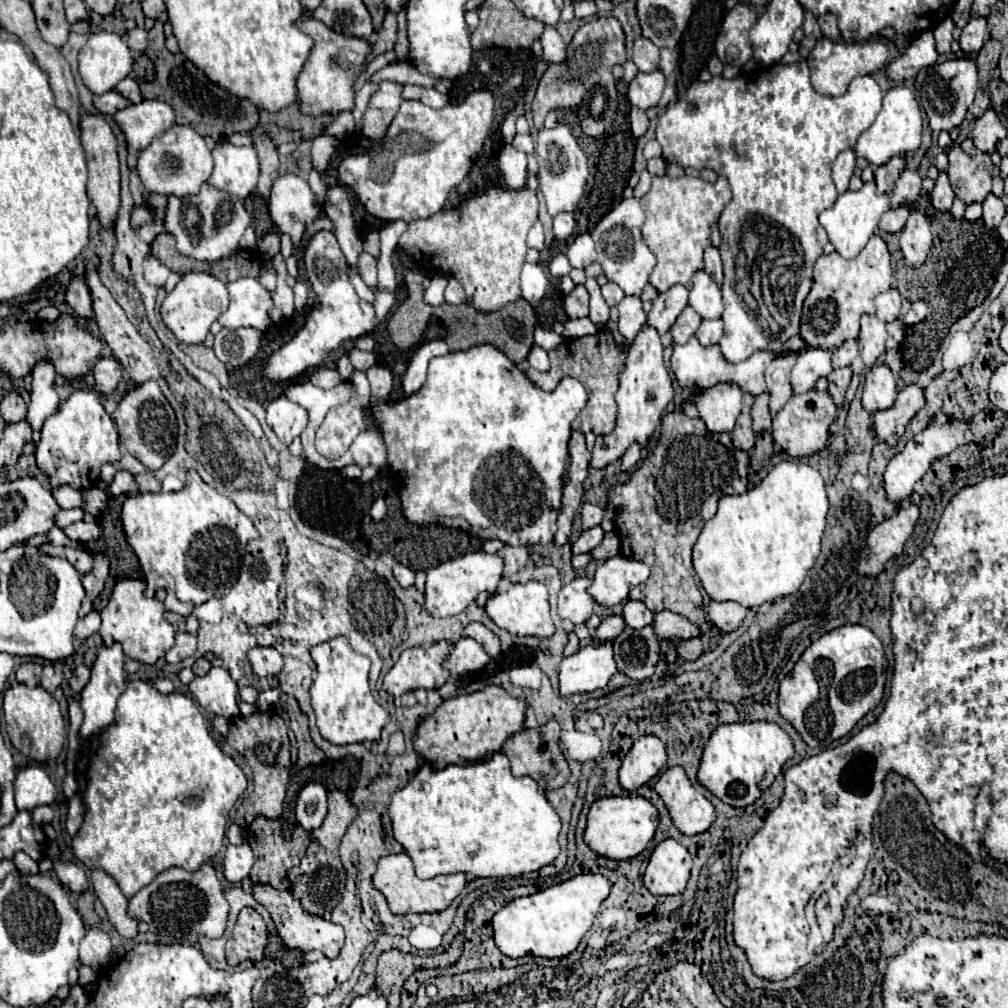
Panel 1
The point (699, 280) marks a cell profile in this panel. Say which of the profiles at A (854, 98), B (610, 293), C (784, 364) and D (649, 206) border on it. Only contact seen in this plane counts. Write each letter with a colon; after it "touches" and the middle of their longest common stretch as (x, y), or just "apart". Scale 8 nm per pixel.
A: touches (722, 301)
B: apart
C: apart
D: touches (692, 277)

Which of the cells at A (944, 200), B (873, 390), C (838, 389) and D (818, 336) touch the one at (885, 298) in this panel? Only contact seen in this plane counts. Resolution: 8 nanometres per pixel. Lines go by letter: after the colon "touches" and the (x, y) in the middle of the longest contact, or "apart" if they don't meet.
A: apart
B: apart
C: apart
D: touches (876, 297)

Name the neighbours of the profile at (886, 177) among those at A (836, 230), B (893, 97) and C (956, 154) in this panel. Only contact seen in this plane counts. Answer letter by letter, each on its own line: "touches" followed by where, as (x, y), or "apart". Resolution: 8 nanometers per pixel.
A: touches (879, 191)
B: touches (889, 160)
C: apart

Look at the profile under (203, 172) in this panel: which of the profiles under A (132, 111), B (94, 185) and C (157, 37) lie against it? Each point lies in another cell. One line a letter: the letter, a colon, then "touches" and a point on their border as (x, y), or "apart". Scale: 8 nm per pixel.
A: touches (155, 136)
B: apart
C: touches (196, 131)

